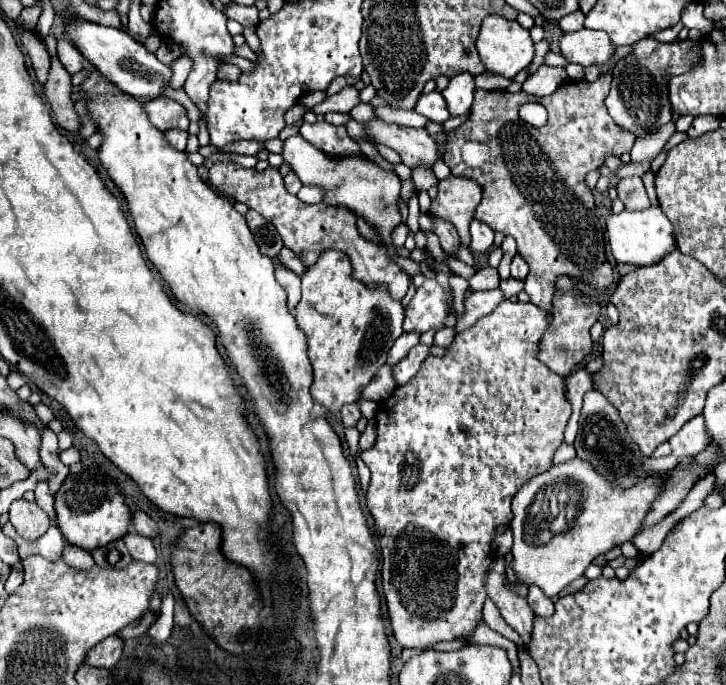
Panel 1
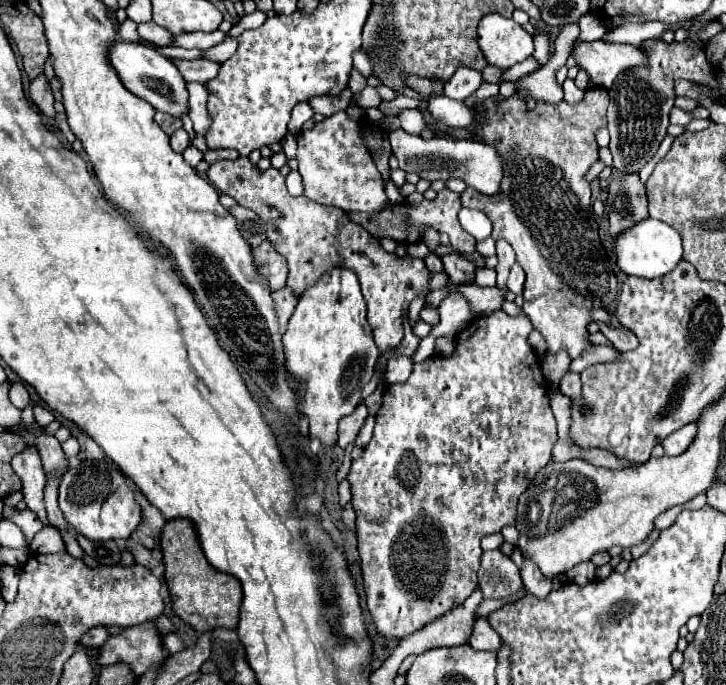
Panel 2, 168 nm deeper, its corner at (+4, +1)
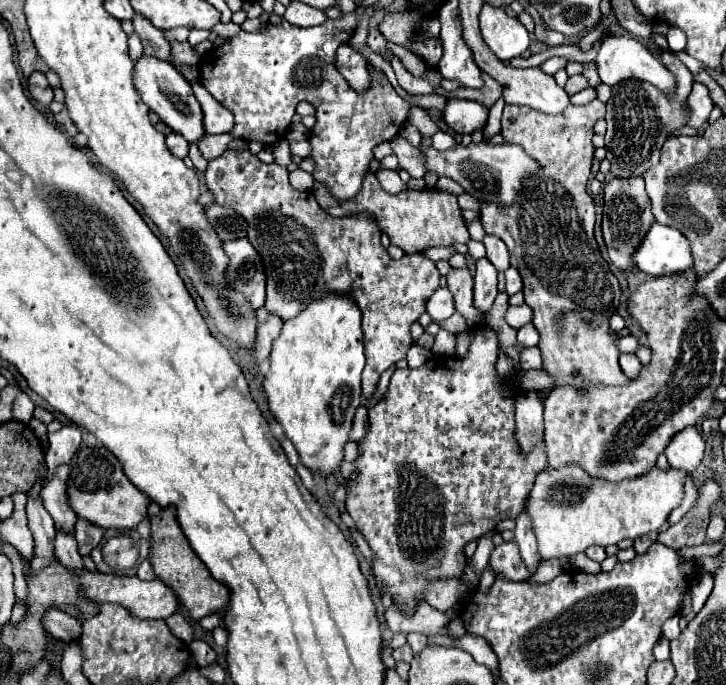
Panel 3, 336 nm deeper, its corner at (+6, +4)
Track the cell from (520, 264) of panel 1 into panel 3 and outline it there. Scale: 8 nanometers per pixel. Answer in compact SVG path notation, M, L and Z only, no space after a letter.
M510 267L506 271L506 293L508 295L514 295L518 291L522 291L522 279L520 279L518 269L516 267Z

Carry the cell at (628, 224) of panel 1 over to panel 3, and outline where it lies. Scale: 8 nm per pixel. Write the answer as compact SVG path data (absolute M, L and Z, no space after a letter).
M654 223L634 253L634 263L642 273L660 277L692 269L694 257L688 239L678 229Z

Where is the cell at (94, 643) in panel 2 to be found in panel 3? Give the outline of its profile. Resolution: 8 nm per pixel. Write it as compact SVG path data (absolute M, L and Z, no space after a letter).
M54 607L46 609L46 613L42 617L42 627L50 637L54 637L56 641L62 641L62 643L70 643L82 631L76 617L68 615L60 609L54 609Z

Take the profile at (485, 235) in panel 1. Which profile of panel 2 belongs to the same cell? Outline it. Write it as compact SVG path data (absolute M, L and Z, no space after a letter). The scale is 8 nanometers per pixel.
M462 208L458 216L460 216L462 228L468 234L472 234L476 238L476 242L482 242L482 240L486 240L492 234L492 222L486 218L484 212L470 210L470 208Z

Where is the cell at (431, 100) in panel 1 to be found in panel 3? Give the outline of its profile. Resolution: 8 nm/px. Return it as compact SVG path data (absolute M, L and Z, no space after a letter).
M448 99L448 105L444 109L444 121L448 127L456 133L474 133L478 129L486 127L488 121L488 107L466 101L466 99Z

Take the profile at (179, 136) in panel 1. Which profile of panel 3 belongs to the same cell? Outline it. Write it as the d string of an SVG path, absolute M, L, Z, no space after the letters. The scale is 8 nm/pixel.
M170 133L166 137L166 147L178 159L184 159L188 155L188 141L184 141L184 137L180 137L180 133Z

